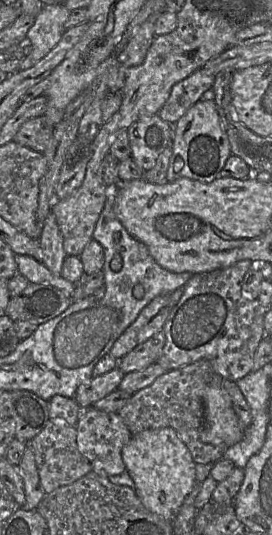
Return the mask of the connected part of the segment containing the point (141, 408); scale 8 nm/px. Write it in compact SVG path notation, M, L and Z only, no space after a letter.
M206 359L168 371L151 385L134 393L117 413L132 435L148 429L173 428L189 449L195 464L214 464L223 457L228 447L203 443L200 433L204 425L203 395L216 375L210 361Z

